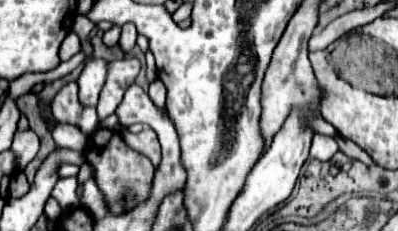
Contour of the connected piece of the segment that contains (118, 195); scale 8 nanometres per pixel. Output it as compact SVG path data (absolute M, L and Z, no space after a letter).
M114 130L94 132L88 138L88 144L86 144L86 160L94 168L96 184L108 200L110 214L128 212L136 204L140 204L148 198L150 186L152 186L152 176L154 176L154 166L146 156L142 156L140 152L128 148L118 132L114 132Z

